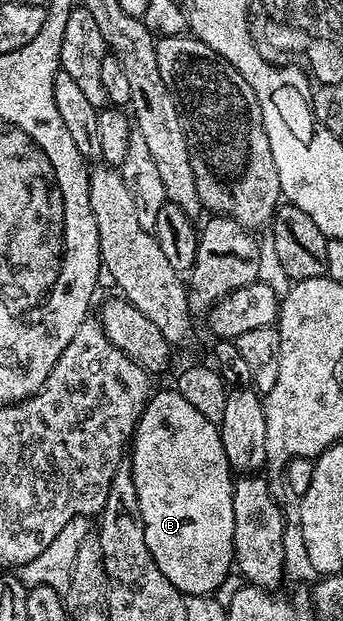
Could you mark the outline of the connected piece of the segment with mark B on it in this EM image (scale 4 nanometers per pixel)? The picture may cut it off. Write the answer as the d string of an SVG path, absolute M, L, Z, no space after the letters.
M176 389L169 391L154 390L149 396L149 401L145 405L145 411L141 415L141 420L137 423L137 430L134 431L131 440L131 466L133 469L133 480L135 481L135 493L139 493L139 513L143 517L145 526L145 540L147 549L151 549L151 557L155 557L155 565L175 585L177 590L185 595L207 595L216 592L217 586L225 579L229 567L234 566L235 556L233 553L233 480L231 468L227 461L227 453L223 453L223 441L218 424L207 421L203 413L194 409Z

